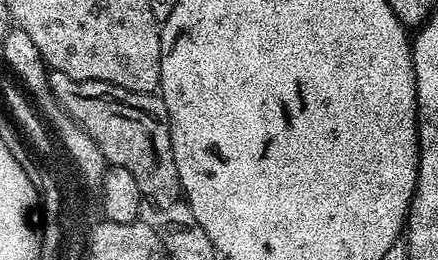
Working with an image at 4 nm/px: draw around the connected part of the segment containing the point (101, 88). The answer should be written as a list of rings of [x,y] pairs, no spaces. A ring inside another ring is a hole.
[[[51,70],[47,83],[56,103],[85,132],[89,132],[89,136],[93,136],[108,163],[125,168],[125,172],[133,172],[133,180],[137,180],[137,188],[141,188],[146,201],[156,206],[168,206],[171,202],[180,201],[171,125],[162,97],[129,92],[108,82],[73,80],[60,70]]]

